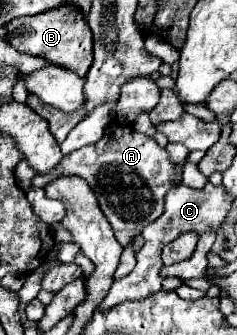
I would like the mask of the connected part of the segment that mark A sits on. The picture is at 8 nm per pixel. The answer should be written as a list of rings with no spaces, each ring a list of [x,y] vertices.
[[[112,122],[106,132],[106,136],[102,136],[96,144],[90,144],[90,146],[84,146],[72,154],[66,154],[60,164],[54,168],[54,172],[48,172],[48,174],[36,175],[32,182],[34,187],[44,188],[46,184],[54,182],[56,178],[62,178],[62,176],[80,176],[88,182],[88,186],[92,188],[92,192],[96,194],[98,198],[98,204],[104,212],[104,216],[108,218],[108,222],[112,224],[114,230],[142,230],[146,224],[154,222],[158,216],[162,216],[164,212],[164,198],[166,198],[166,192],[174,186],[174,184],[180,184],[182,180],[182,170],[178,164],[174,164],[170,160],[170,154],[160,148],[152,138],[144,136],[144,134],[138,134],[130,124],[118,124],[118,122]]]

